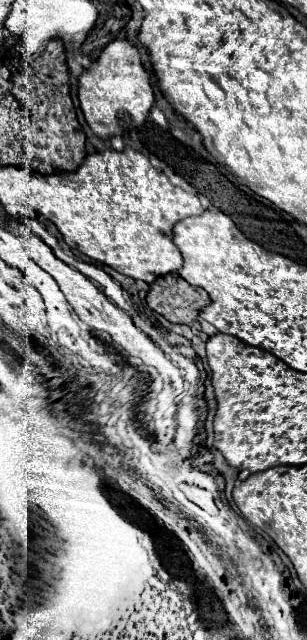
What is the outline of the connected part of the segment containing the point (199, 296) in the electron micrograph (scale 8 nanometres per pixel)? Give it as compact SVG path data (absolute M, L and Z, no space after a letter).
M170 273L150 285L146 303L172 323L192 323L198 319L200 309L210 303L210 297L204 289L186 283L178 273Z

